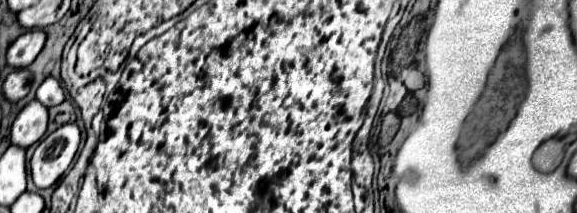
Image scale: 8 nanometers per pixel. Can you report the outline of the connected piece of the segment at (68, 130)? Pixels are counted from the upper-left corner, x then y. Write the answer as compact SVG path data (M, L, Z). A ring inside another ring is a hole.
M76 123L58 127L42 139L32 155L32 181L38 189L52 187L72 163L80 145L80 129Z

